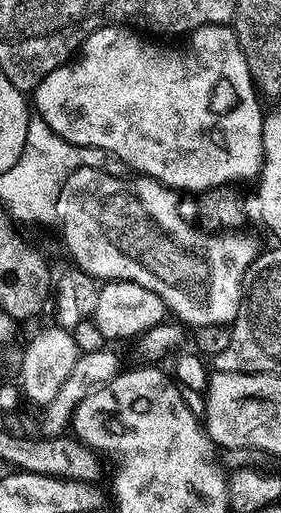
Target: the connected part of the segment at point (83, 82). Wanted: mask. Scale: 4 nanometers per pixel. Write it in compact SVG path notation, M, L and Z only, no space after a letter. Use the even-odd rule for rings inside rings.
M123 24L99 26L90 31L87 37L83 39L83 45L78 51L77 57L68 61L62 67L58 76L41 80L41 84L33 92L34 113L43 118L45 124L49 124L49 128L53 128L53 132L57 132L57 136L61 136L78 146L92 146L93 148L106 150L107 153L114 154L115 157L122 160L132 171L148 178L155 178L164 186L169 186L176 192L184 192L183 190L202 192L214 186L239 184L235 182L247 182L250 178L251 181L258 179L259 175L263 173L263 120L265 110L259 107L261 98L256 91L255 81L251 78L249 72L249 64L245 60L245 52L241 52L241 44L237 40L234 29L227 24L202 26L191 31L186 39L186 42L188 41L187 46L181 47L180 50L174 50L171 46L154 46L153 43L146 42L146 40L151 41L144 37L142 33L136 32Z

